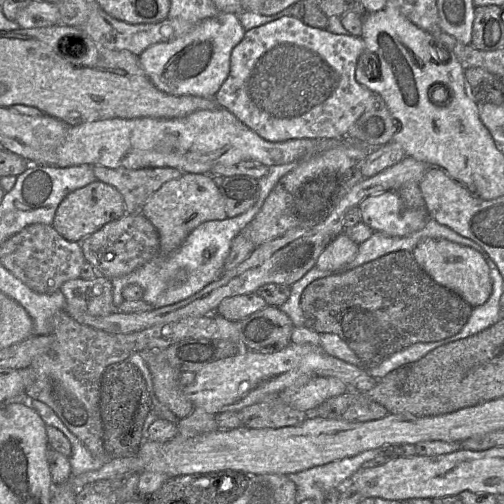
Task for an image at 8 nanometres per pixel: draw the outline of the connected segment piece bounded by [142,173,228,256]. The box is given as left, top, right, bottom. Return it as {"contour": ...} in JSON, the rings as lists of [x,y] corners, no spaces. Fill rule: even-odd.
{"contour":[[[193,173],[182,174],[181,177],[165,183],[147,201],[142,214],[158,231],[160,238],[158,256],[174,252],[202,223],[228,218],[224,197],[214,183],[212,175]]]}

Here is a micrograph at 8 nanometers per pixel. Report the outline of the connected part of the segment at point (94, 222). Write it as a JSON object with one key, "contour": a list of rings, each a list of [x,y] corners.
{"contour":[[[99,180],[70,193],[59,205],[53,221],[54,229],[66,240],[80,243],[107,223],[127,214],[121,193]]]}

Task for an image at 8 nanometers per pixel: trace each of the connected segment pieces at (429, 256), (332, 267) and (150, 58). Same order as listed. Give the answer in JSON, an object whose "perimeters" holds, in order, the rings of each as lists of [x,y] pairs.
{"perimeters":[[[[439,238],[424,239],[412,255],[420,267],[438,284],[454,292],[472,307],[483,305],[492,293],[489,265],[476,250]]],[[[341,233],[322,251],[315,266],[320,270],[337,271],[356,257],[358,249],[357,243]]],[[[220,12],[196,23],[186,35],[176,40],[152,45],[139,56],[139,61],[154,86],[166,94],[215,98],[229,75],[232,50],[242,41],[245,33],[238,14]]]]}

